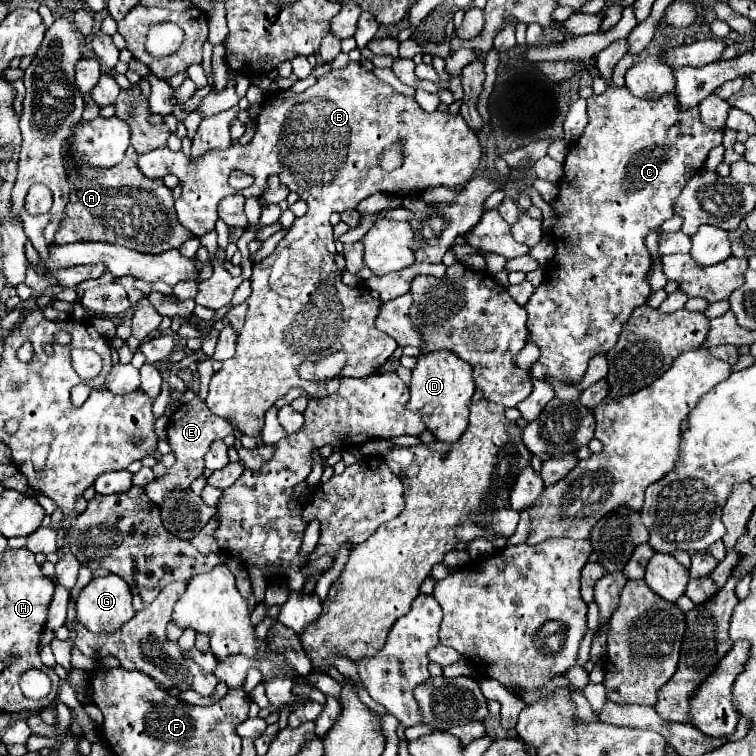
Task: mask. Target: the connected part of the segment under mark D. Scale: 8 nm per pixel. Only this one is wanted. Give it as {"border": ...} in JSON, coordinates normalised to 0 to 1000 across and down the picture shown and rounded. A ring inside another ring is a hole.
{"border":[[[575,464],[575,467],[560,467],[552,472],[552,483],[546,488],[546,501],[541,507],[544,528],[538,538],[544,544],[567,541],[560,552],[565,567],[589,586],[604,583],[620,560],[620,536],[623,525],[628,520],[628,504],[623,499],[623,485],[615,478],[607,478],[599,467],[591,464]]]}

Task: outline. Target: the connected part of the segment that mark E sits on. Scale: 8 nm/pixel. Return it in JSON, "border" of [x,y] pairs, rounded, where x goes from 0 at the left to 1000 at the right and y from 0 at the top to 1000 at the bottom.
{"border":[[[258,522],[250,533],[242,533],[226,552],[226,560],[224,560],[224,567],[221,567],[221,575],[224,575],[224,589],[226,594],[231,597],[231,615],[221,623],[221,628],[216,631],[208,631],[202,639],[197,639],[192,644],[192,652],[194,657],[205,665],[205,668],[216,668],[216,663],[224,657],[226,649],[242,649],[242,647],[250,647],[253,639],[269,628],[271,623],[271,612],[269,612],[269,604],[276,594],[276,589],[287,581],[295,581],[300,575],[308,573],[308,562],[292,552],[287,552],[284,546],[279,546],[271,536],[271,530]]]}

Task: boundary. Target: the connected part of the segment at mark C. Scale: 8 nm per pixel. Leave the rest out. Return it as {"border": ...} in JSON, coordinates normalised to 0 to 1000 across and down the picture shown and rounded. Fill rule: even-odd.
{"border":[[[811,112],[800,123],[782,126],[776,131],[776,149],[779,149],[779,163],[776,163],[774,173],[771,173],[771,179],[753,194],[753,205],[747,210],[747,234],[739,239],[739,245],[742,245],[739,247],[739,261],[729,271],[734,276],[734,282],[737,282],[737,295],[731,300],[731,316],[734,316],[734,324],[737,324],[737,337],[731,340],[731,345],[724,353],[721,372],[708,382],[700,401],[694,403],[697,417],[700,417],[697,433],[702,438],[705,451],[716,462],[716,472],[705,480],[705,501],[718,504],[721,499],[729,499],[729,501],[742,504],[742,507],[755,507],[758,512],[769,509],[771,496],[776,491],[776,480],[779,480],[779,475],[784,470],[790,470],[795,464],[806,464],[808,459],[813,459],[816,446],[819,446],[819,440],[824,435],[824,427],[832,422],[837,409],[856,401],[856,393],[861,390],[861,377],[856,372],[856,358],[861,353],[861,337],[858,337],[858,332],[853,327],[853,311],[861,303],[874,300],[877,292],[890,287],[890,266],[898,261],[898,255],[906,247],[909,237],[914,231],[919,231],[933,218],[938,200],[946,192],[954,192],[954,187],[956,187],[956,173],[954,171],[943,173],[943,171],[935,171],[935,165],[927,163],[922,142],[919,144],[898,144],[898,134],[896,134],[896,126],[890,120],[882,123],[882,128],[845,131],[845,128],[837,128],[837,123],[829,115],[813,115]]]}

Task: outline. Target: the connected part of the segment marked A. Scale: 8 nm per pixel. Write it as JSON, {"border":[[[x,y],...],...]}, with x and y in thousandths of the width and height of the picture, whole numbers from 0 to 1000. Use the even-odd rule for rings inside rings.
{"border":[[[171,194],[165,210],[147,224],[123,226],[120,218],[99,218],[91,208],[86,208],[86,224],[94,255],[78,308],[73,308],[75,324],[136,319],[155,321],[184,335],[216,335],[255,313],[231,287],[226,250],[221,250],[213,237],[194,237],[184,226],[179,197]]]}

